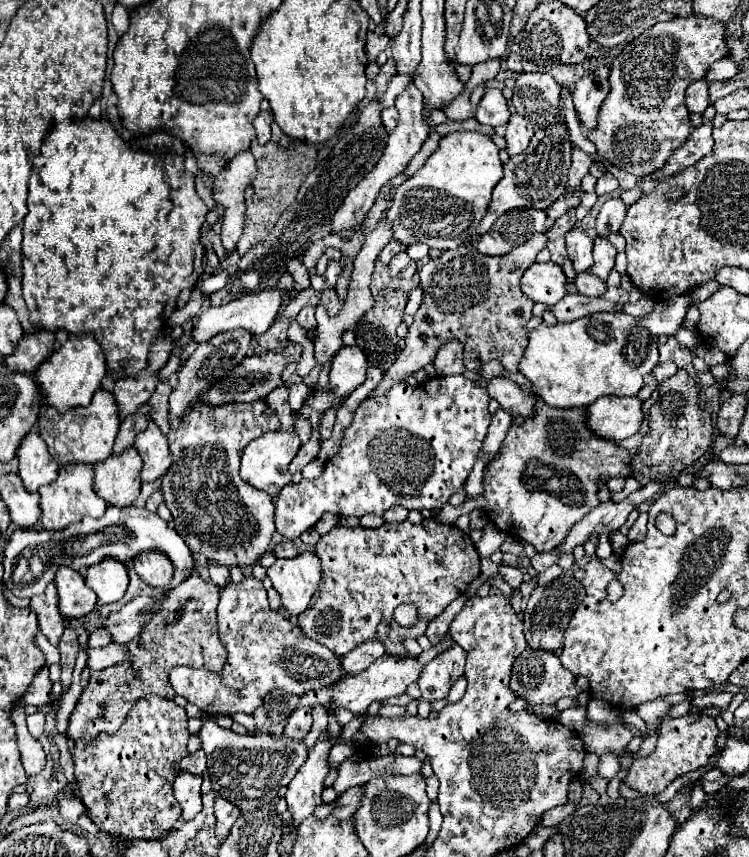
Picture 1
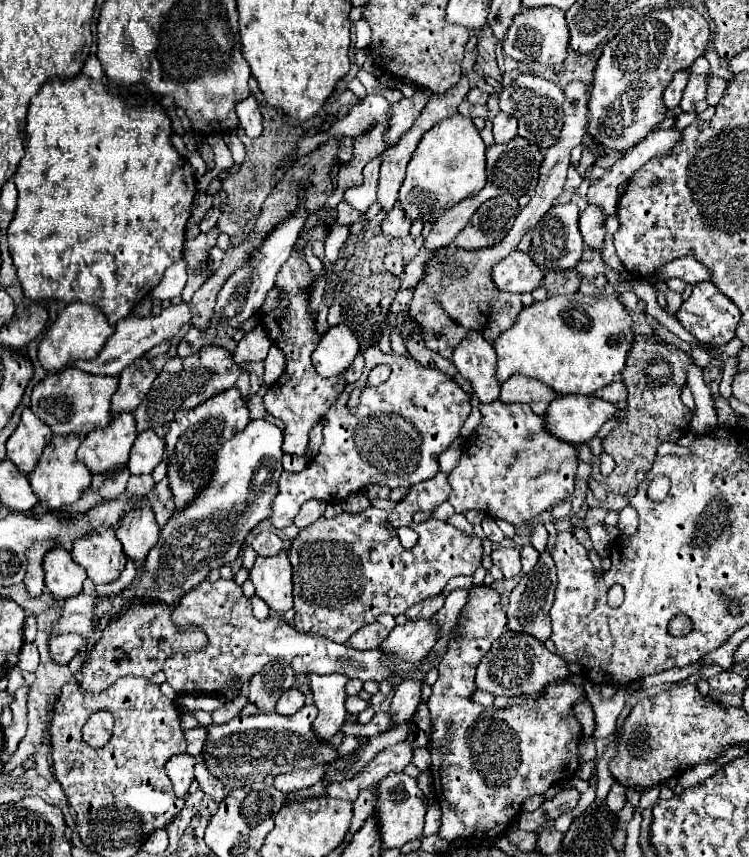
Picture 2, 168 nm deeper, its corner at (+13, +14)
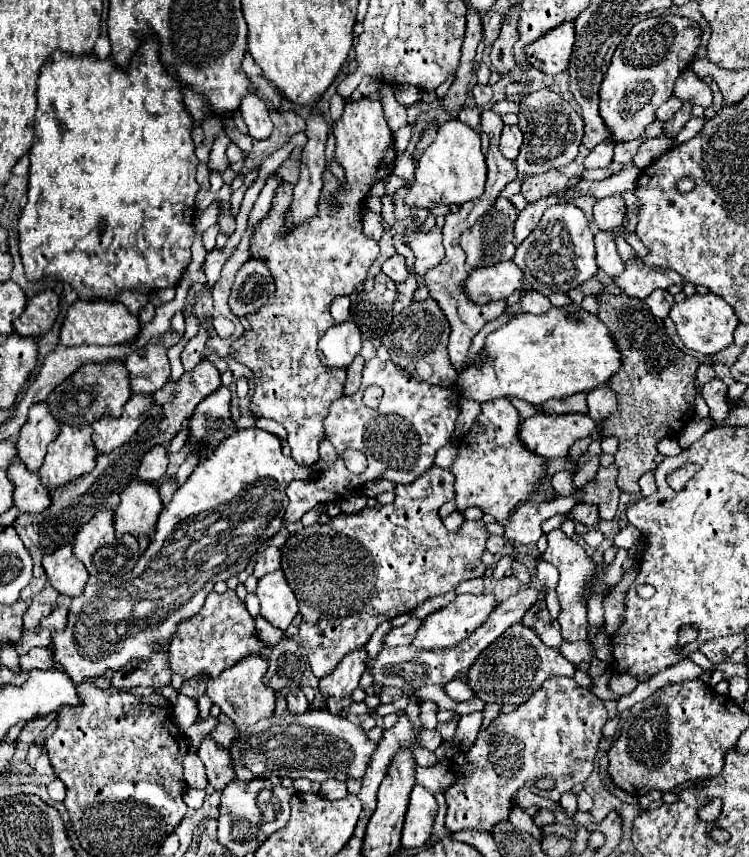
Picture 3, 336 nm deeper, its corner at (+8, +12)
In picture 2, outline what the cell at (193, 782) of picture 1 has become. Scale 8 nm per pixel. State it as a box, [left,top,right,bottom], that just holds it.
[165,754,195,798]

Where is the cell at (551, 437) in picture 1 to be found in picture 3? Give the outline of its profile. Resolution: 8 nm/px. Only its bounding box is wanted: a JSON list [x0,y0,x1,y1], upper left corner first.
[450,400,546,522]

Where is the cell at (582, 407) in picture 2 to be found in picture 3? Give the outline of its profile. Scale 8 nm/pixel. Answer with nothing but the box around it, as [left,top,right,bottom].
[518,414,594,460]

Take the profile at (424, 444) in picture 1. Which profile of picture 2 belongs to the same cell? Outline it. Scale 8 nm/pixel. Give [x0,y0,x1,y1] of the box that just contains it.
[267,346,473,530]

